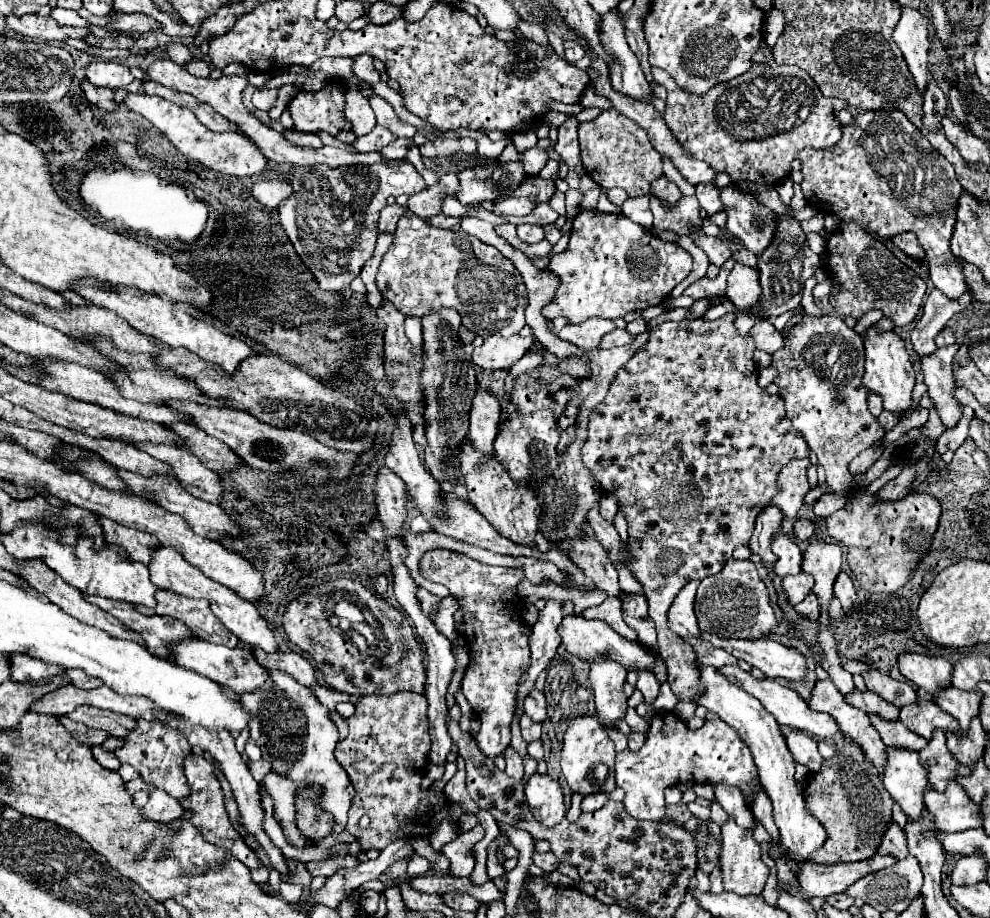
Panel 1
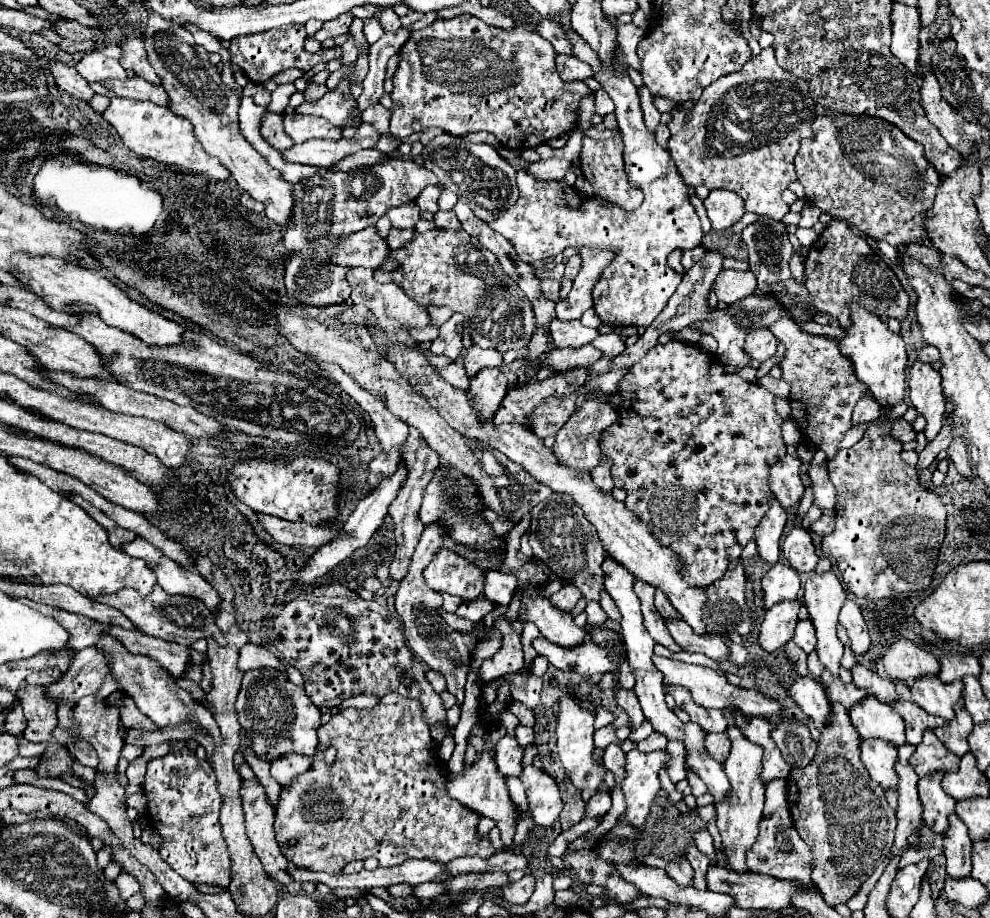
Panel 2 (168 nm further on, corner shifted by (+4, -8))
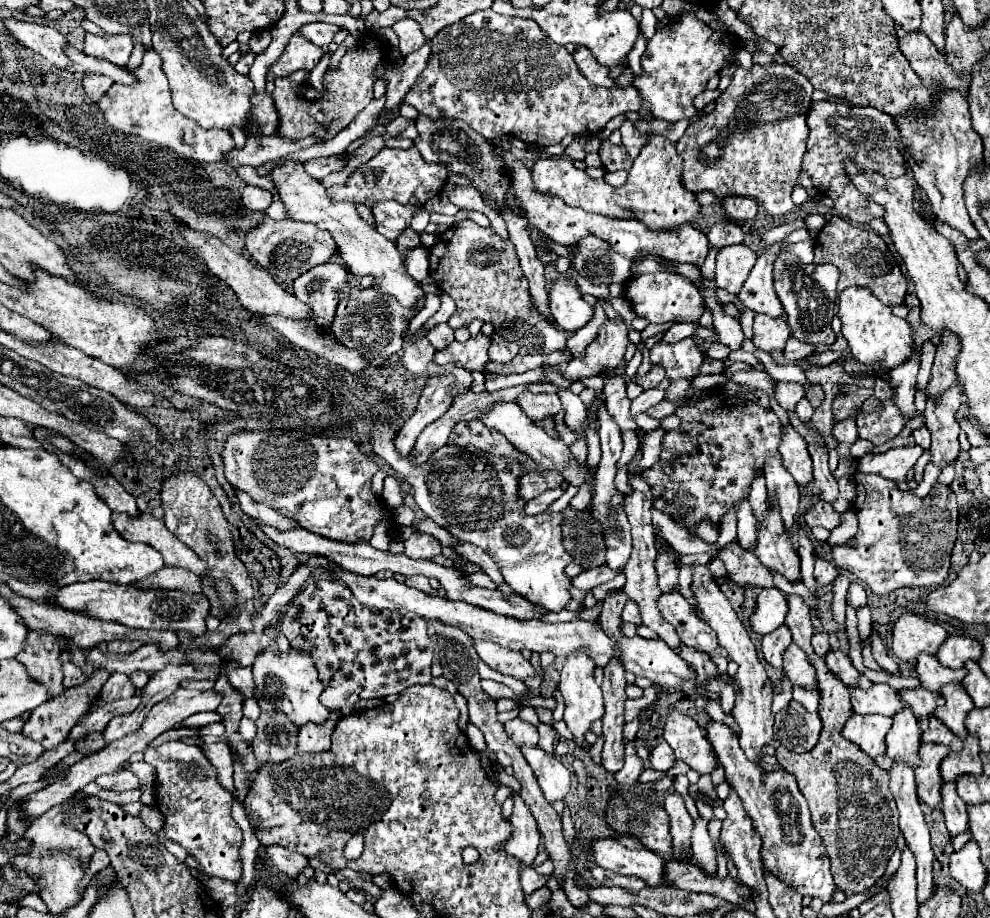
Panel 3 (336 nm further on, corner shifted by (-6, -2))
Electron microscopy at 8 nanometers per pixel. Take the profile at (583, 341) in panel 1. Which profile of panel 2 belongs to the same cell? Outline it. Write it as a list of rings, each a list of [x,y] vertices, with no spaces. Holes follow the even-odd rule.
[[[554,319],[550,323],[550,335],[556,347],[582,347],[592,343],[592,339],[598,335],[598,329],[584,327],[580,321]]]

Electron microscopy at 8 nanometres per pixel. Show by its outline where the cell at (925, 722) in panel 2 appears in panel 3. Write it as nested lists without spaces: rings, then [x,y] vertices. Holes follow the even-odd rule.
[[[916,687],[916,689],[910,689],[910,691],[900,691],[900,699],[910,705],[910,709],[916,715],[922,731],[928,729],[928,719],[936,711],[936,707],[944,705],[944,697],[940,693],[932,693],[924,687]]]

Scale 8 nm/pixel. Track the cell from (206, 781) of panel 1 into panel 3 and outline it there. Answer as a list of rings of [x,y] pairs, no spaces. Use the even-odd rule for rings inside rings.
[[[170,741],[160,747],[148,747],[144,751],[144,761],[154,765],[158,773],[154,791],[156,805],[166,817],[162,831],[168,839],[184,847],[188,855],[200,863],[200,869],[206,871],[208,877],[220,877],[236,883],[242,877],[242,863],[238,857],[242,831],[230,815],[234,795],[218,783],[216,771],[210,763],[190,765],[188,751],[202,749],[196,745],[186,745],[184,741]]]

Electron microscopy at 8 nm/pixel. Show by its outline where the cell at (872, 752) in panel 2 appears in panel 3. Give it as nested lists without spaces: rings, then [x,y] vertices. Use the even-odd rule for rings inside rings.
[[[852,715],[844,727],[844,737],[856,743],[872,759],[886,753],[886,733],[892,727],[892,719],[884,715]]]

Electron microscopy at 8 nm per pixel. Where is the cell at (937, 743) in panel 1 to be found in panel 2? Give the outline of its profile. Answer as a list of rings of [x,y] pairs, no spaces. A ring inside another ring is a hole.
[[[932,731],[924,733],[922,743],[916,747],[914,755],[910,757],[910,765],[920,777],[926,777],[938,769],[954,771],[958,769],[958,761],[960,757],[950,753]]]

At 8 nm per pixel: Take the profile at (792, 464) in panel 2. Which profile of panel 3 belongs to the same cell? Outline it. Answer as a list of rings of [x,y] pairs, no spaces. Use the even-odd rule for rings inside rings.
[[[794,427],[784,429],[784,437],[780,443],[780,455],[786,471],[796,479],[800,487],[812,483],[812,459],[808,453],[806,441],[794,431]]]

